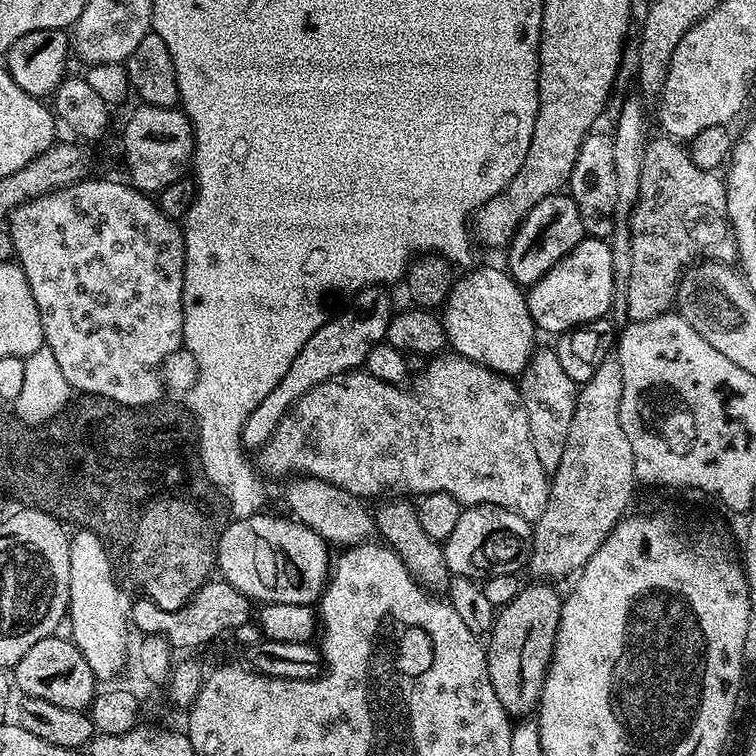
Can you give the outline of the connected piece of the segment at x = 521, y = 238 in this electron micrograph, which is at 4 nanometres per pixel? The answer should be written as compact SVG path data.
M557 194L542 198L526 213L524 221L516 230L516 235L512 237L512 243L507 245L507 271L521 286L537 284L558 261L566 258L570 250L574 250L574 246L578 246L578 242L584 239L585 235L578 206L571 195Z

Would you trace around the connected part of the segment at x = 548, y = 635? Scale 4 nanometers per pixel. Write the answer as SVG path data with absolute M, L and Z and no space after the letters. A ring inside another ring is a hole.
M552 582L525 583L509 604L504 605L495 613L493 626L488 634L485 652L487 654L487 673L490 674L491 686L507 711L509 717L524 718L531 715L539 705L541 688L544 685L545 674L552 658L553 646L556 643L556 632L560 628L562 614L562 592Z

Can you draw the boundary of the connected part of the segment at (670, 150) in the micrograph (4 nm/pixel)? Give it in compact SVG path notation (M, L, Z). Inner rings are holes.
M671 138L649 139L642 158L642 182L638 198L628 220L630 226L630 278L623 285L622 299L626 302L627 319L635 322L649 320L669 311L677 299L676 283L691 260L705 256L708 262L732 262L737 259L736 239L732 223L728 220L724 180L716 172L694 166L692 153L679 140Z

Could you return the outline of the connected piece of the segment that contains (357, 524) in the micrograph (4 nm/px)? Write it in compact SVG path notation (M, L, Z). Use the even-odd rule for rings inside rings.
M297 475L287 481L288 489L284 492L284 500L288 503L291 519L305 524L317 532L329 545L340 544L341 549L353 544L366 544L373 539L376 522L370 508L367 508L361 497L342 490L342 486L334 486L325 480L313 476Z

